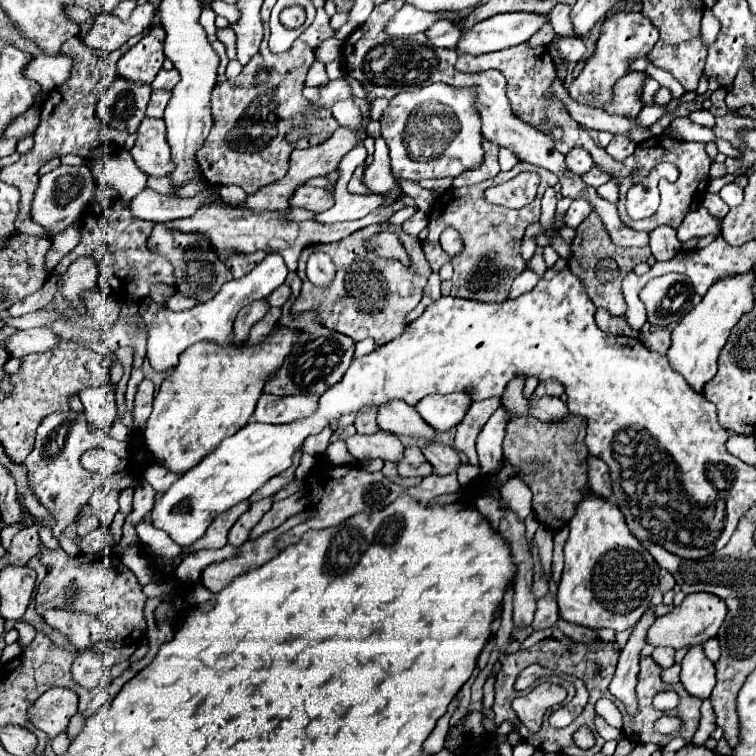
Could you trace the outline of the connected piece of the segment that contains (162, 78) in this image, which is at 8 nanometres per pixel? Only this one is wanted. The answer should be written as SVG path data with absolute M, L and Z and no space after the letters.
M171 68L171 70L159 70L159 74L151 82L151 86L163 88L163 90L173 90L177 86L177 82L179 82L179 72L175 68Z

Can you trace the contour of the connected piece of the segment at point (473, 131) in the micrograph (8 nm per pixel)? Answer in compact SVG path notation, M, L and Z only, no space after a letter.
M431 84L421 90L397 94L381 116L381 136L387 142L393 174L405 180L455 178L483 162L481 122L473 108L473 90L453 90L447 84Z

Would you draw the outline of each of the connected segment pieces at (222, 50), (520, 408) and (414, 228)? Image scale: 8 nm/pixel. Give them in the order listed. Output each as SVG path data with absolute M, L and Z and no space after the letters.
M216 40L212 43L212 48L220 58L220 64L217 73L219 76L223 76L229 63L229 58L227 58L226 54L226 48L219 40Z
M517 376L511 380L511 384L507 384L507 390L503 392L503 406L507 406L509 410L513 410L513 412L517 412L517 414L527 414L527 408L529 408L529 404L527 404L527 400L523 398L523 392L517 388Z
M417 210L417 214L413 214L413 216L403 224L403 230L405 230L407 234L411 234L411 236L417 236L425 226L427 226L427 214L421 212L421 210Z

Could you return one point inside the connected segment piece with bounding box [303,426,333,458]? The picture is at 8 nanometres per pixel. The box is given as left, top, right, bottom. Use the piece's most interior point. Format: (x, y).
(316, 445)

